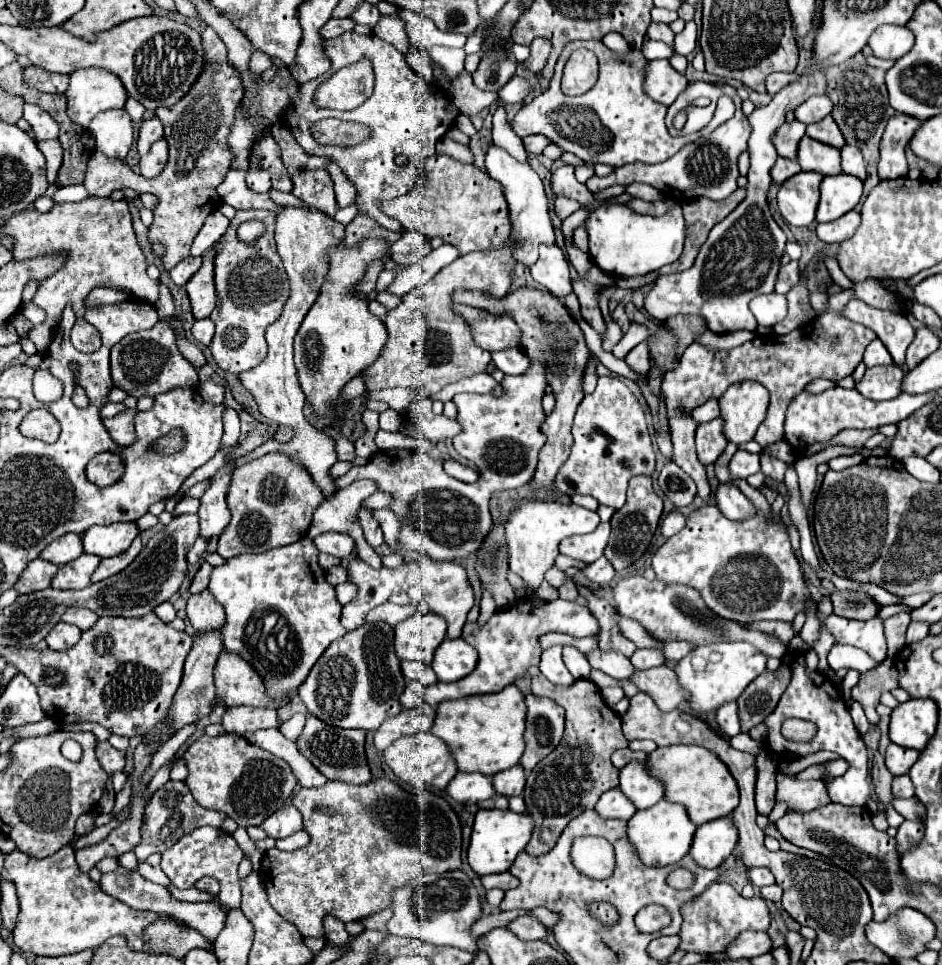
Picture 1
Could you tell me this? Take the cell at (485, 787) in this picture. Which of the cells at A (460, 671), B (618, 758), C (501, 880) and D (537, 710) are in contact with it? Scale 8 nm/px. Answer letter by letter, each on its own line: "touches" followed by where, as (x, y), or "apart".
A: apart
B: apart
C: apart
D: apart

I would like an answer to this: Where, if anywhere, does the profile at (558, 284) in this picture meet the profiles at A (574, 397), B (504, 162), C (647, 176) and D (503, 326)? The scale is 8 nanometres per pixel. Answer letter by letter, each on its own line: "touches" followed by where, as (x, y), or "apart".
A: touches (554, 296)
B: touches (538, 252)
C: apart
D: apart

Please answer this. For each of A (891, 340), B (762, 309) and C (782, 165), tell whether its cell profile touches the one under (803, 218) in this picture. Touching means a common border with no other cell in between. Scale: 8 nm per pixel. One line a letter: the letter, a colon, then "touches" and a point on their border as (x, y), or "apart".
A: apart
B: apart
C: touches (791, 176)

